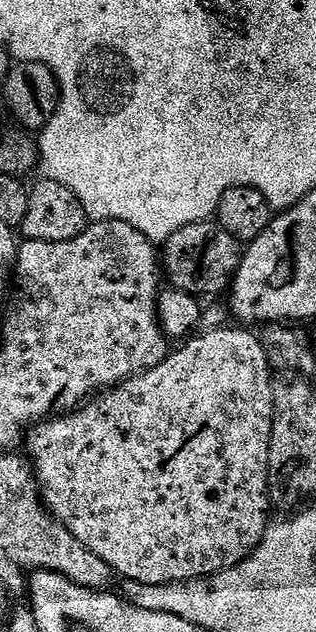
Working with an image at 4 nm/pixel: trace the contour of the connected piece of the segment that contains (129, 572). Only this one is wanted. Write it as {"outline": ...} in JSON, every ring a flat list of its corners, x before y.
{"outline":[[244,327,237,328,217,328,214,332,202,331,200,334,194,335,192,338,186,339,180,345,178,350,170,351,165,357,164,362,159,366,155,366,150,372,142,372,139,376,132,376,130,380,124,384,118,384,116,388,110,388,102,391,100,394,92,397,84,406,64,415,50,419,48,423,42,422,32,429,27,436,27,445,29,444,28,459,31,461,31,467,35,473,35,479,39,485,39,496,43,501,49,513,57,519,67,530,71,530,71,534,83,546,87,546,87,550,91,550,91,554,95,554,99,558,103,558,103,562,107,562,107,566,114,573,118,572,118,577,134,580,140,584,183,584,190,580,200,580,210,576,216,576,225,568,234,568,239,562,247,560,249,556,259,546,259,542,263,538,266,528,271,523,271,505,269,502,269,439,271,438,271,430,273,429,273,376,271,375,271,365,265,347,261,344,260,335,254,334,252,331,246,330]]}

